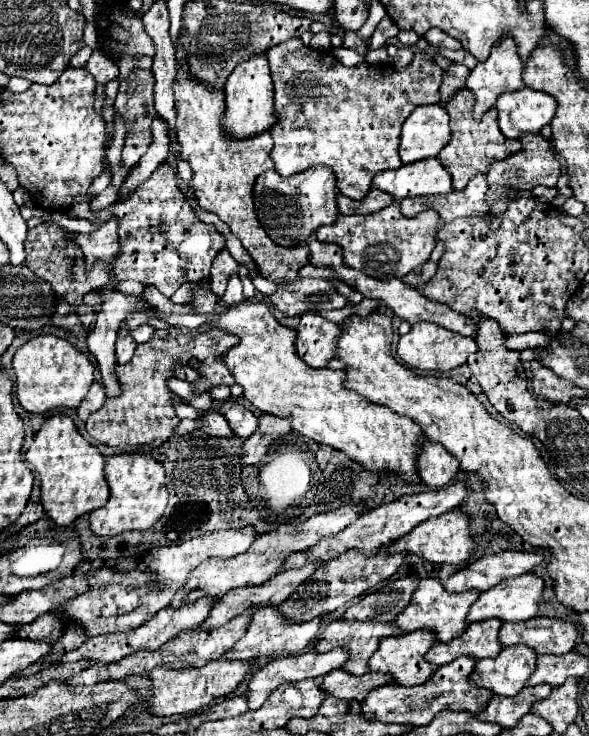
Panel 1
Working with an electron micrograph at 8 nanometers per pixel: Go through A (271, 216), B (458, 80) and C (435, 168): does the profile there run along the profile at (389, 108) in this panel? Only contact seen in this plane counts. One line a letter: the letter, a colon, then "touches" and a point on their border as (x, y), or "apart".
A: touches (311, 167)
B: touches (440, 86)
C: touches (384, 170)

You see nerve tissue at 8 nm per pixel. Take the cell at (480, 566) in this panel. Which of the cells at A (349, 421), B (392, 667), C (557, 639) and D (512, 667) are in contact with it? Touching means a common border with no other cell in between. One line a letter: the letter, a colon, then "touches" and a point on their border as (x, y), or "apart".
A: apart
B: apart
C: apart
D: apart

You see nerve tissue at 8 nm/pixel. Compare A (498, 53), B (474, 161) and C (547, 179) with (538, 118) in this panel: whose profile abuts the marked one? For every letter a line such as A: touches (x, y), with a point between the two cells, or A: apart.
A: touches (506, 92)
B: touches (500, 128)
C: touches (530, 133)

